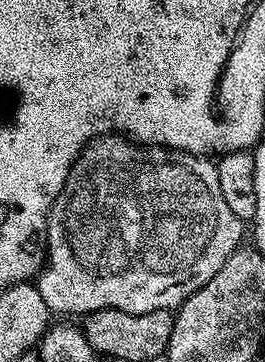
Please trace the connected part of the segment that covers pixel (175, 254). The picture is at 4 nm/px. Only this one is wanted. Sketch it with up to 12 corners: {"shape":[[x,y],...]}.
{"shape":[[110,134],[49,211],[50,313],[176,310],[242,247],[216,163]]}

